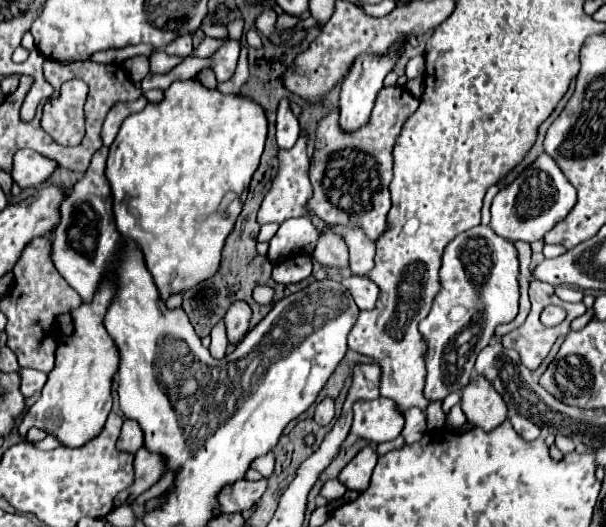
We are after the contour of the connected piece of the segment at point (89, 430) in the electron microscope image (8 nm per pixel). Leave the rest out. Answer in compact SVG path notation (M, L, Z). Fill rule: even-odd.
M105 274L93 294L93 300L71 310L73 334L57 340L55 366L47 374L41 398L25 412L23 422L18 426L23 438L31 426L37 426L47 434L57 436L65 446L79 448L101 432L107 414L111 412L111 388L119 372L119 346L115 346L115 340L103 326L103 316L117 292L117 284L111 278L111 274Z

